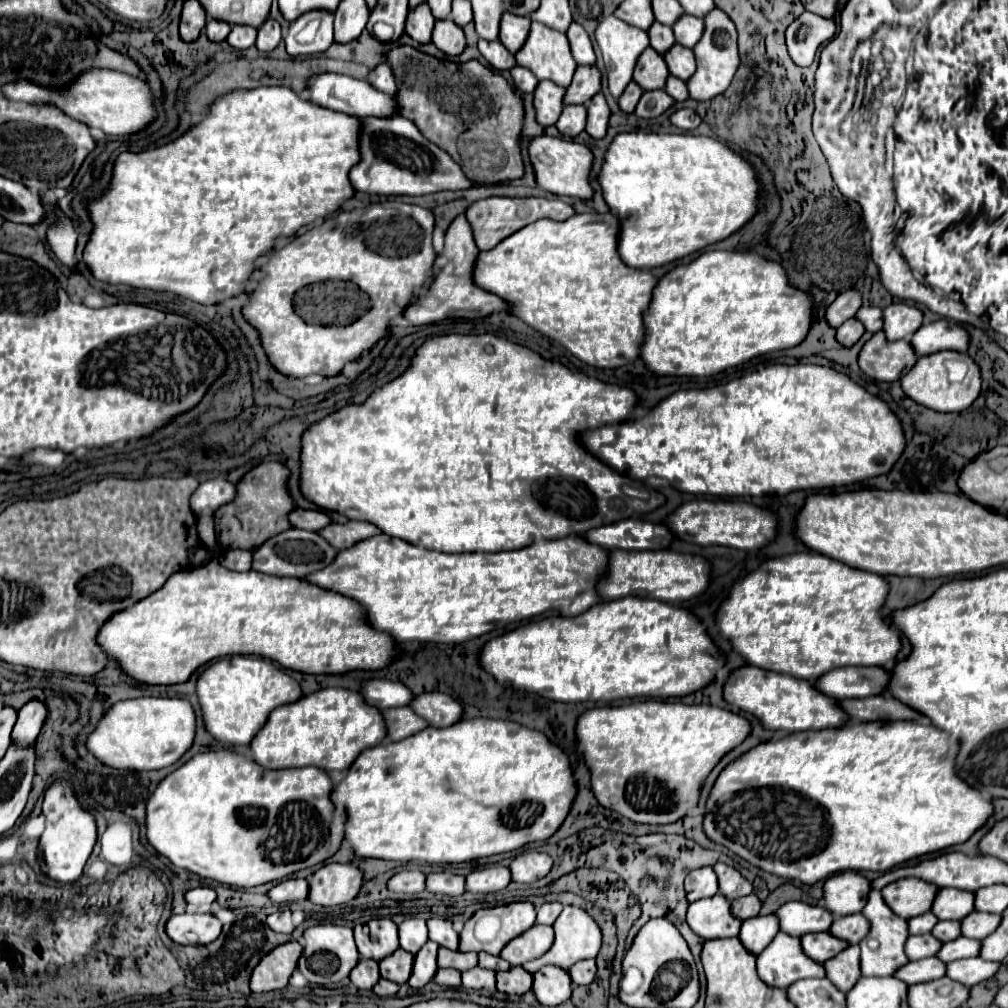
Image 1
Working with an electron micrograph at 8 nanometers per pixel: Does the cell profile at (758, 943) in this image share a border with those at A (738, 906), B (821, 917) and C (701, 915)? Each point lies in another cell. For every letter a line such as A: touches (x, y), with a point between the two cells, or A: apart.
A: touches (750, 918)
B: touches (778, 922)
C: touches (739, 928)

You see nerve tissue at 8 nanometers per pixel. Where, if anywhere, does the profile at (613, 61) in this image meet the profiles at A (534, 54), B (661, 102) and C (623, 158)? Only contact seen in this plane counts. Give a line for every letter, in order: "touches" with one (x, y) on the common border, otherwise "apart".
A: apart
B: apart
C: apart

